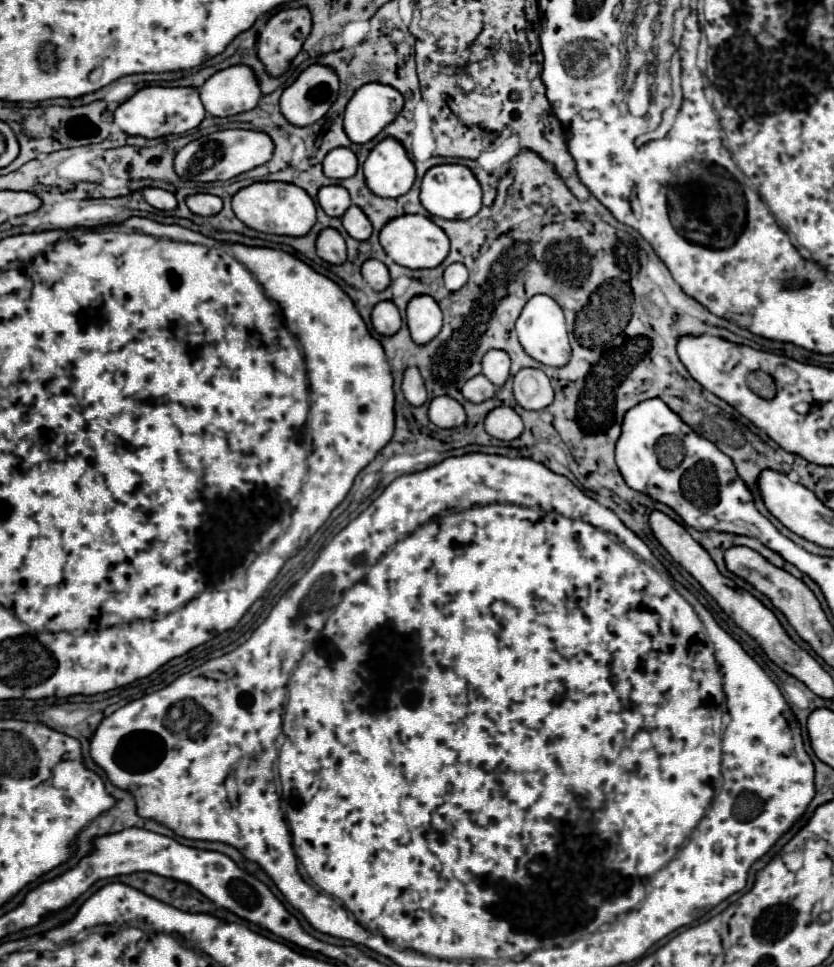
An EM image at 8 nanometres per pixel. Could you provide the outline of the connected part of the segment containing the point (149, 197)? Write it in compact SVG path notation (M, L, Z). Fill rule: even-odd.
M147 188L147 190L143 192L143 196L145 196L145 200L147 200L153 208L157 208L157 210L169 212L169 210L175 210L175 208L177 208L175 196L173 196L171 192L167 192L167 190L161 190L161 188Z

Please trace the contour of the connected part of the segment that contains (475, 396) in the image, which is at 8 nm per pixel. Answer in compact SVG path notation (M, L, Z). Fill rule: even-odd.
M479 374L479 376L475 376L475 378L471 378L471 380L465 382L461 394L463 394L465 400L469 400L469 402L473 402L473 404L481 404L481 402L493 398L495 390L497 390L497 388L495 388L483 374Z

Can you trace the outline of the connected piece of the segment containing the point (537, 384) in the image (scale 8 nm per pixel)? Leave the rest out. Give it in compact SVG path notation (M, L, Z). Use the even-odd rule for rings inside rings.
M523 368L513 378L513 394L525 410L543 410L553 402L553 388L543 370Z

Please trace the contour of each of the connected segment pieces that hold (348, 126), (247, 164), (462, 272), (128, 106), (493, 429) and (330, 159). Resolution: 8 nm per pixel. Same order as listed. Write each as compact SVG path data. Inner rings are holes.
M385 84L361 86L345 108L345 132L355 144L373 140L403 108L403 96Z
M223 130L223 132L215 132L199 140L193 140L185 148L181 148L175 156L173 168L179 180L225 182L269 162L271 156L273 156L273 142L267 134L253 132L253 130Z
M451 264L445 268L445 288L447 292L457 292L467 282L467 268L463 264Z
M161 86L141 88L137 94L133 94L115 110L115 124L125 134L141 136L149 140L169 134L185 134L197 128L203 118L205 118L205 108L195 88L161 88Z
M499 406L495 410L491 410L485 418L485 430L489 436L497 438L497 440L515 440L521 436L523 432L523 420L519 418L519 414L513 408L507 406Z
M335 148L323 160L323 174L333 180L351 178L357 172L357 156L349 148Z

